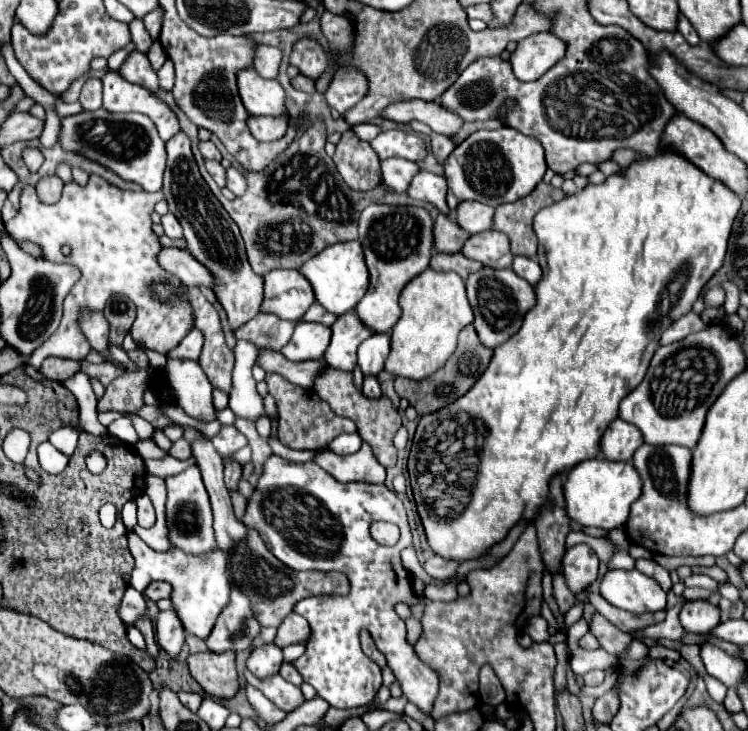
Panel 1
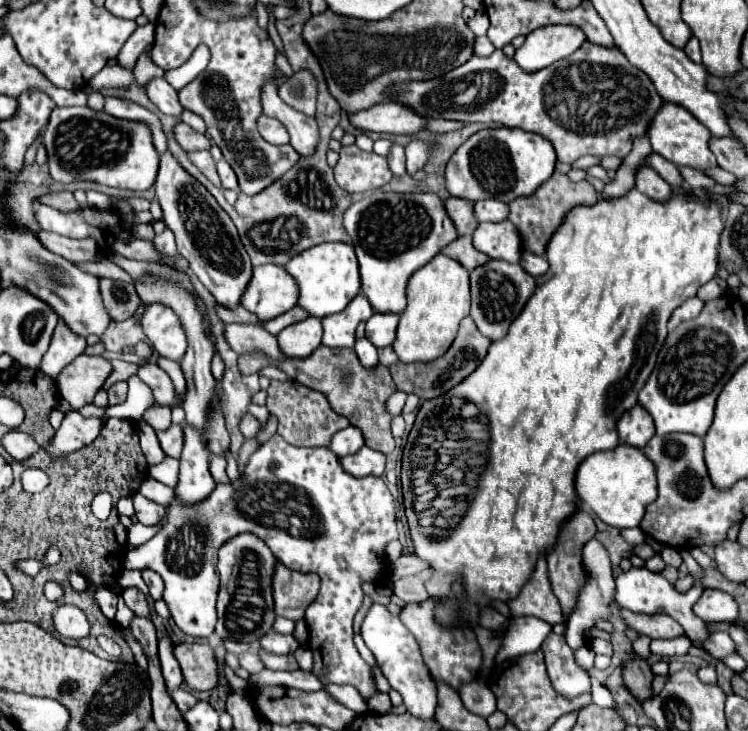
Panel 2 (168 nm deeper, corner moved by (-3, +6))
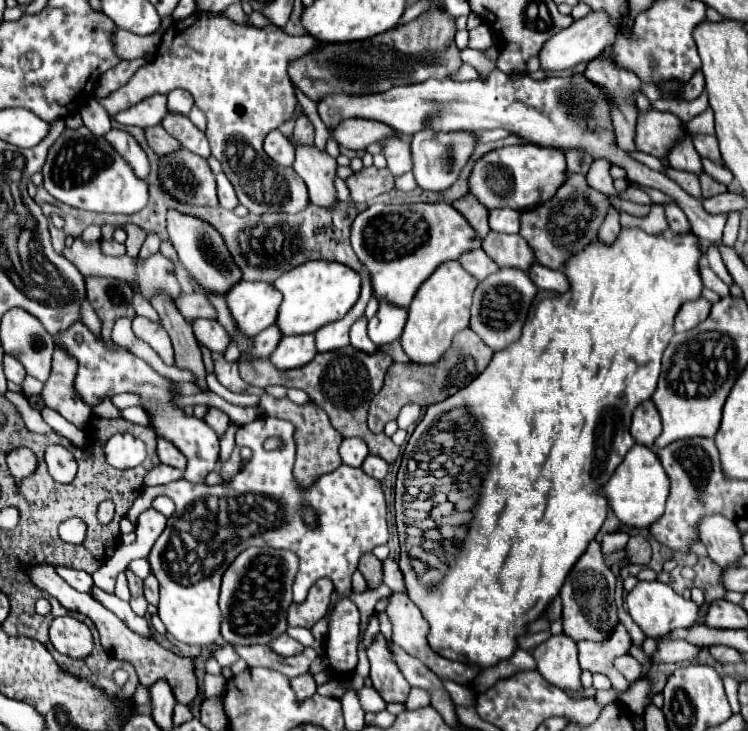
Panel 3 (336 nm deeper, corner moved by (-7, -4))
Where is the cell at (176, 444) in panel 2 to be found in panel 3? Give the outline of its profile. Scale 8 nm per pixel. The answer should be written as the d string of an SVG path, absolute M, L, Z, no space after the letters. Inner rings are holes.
M157 437L157 457L161 463L165 465L171 465L175 469L185 469L185 455L181 455L181 451L171 443L167 441L165 437Z

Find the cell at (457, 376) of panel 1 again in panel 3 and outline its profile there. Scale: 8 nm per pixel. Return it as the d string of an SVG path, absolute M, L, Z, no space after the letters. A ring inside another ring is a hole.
M463 329L455 335L451 349L441 357L435 365L415 365L415 363L393 363L387 371L383 389L373 397L369 405L369 429L373 433L381 433L385 423L391 419L397 419L397 413L407 403L419 403L419 405L433 405L439 403L459 389L467 387L491 361L493 351L481 343L481 339L471 331Z

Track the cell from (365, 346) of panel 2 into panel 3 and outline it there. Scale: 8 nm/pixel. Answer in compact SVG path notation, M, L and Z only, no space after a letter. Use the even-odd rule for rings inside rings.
M365 317L361 321L357 321L357 323L353 323L353 327L351 327L351 345L357 351L369 353L369 355L377 351L377 347L373 345L373 341L367 335L367 319Z

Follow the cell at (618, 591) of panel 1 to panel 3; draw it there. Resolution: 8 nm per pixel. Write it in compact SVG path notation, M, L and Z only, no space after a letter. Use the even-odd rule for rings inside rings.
M639 581L633 587L633 591L629 591L625 601L627 601L627 609L629 609L629 615L633 617L633 621L641 627L641 631L647 637L653 637L653 639L657 639L677 627L693 627L699 617L697 603L693 603L691 599L683 599L669 585L665 585L661 581Z

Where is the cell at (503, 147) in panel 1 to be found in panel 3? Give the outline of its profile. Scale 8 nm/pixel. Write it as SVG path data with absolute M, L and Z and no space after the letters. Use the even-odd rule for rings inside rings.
M533 143L501 147L475 161L469 175L469 193L487 209L513 207L525 211L549 201L565 181L565 153L551 147L533 147Z

